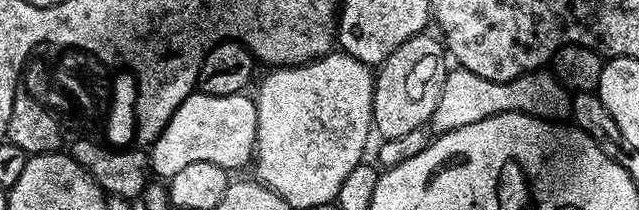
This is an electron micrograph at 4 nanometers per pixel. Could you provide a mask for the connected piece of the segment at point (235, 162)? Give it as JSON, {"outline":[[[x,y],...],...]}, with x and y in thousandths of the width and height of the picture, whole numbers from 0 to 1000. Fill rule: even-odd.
{"outline":[[[304,433],[288,476],[272,533],[263,600],[246,648],[233,700],[236,824],[254,857],[272,843],[277,814],[288,810],[296,776],[330,771],[355,819],[365,819],[396,767],[401,600],[404,595],[402,481],[387,443],[369,452],[329,452]]]}

